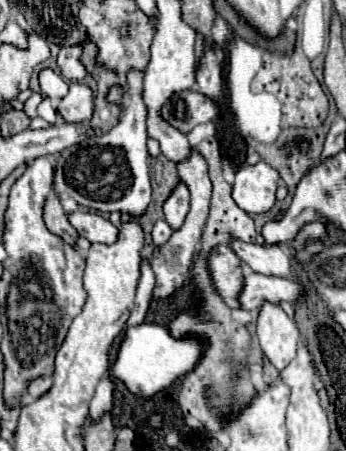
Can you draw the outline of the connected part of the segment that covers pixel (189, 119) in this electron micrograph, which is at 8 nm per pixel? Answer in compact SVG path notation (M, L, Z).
M184 90L174 94L160 110L162 120L170 122L182 134L188 134L194 126L206 124L218 118L218 104L208 100L200 92Z

